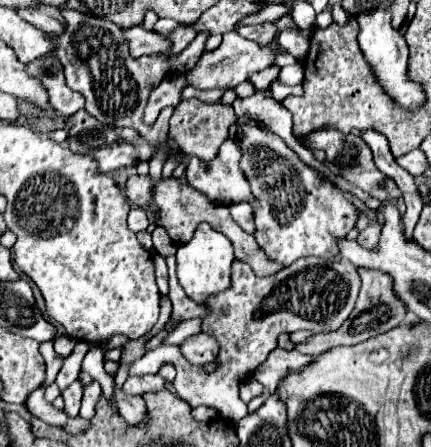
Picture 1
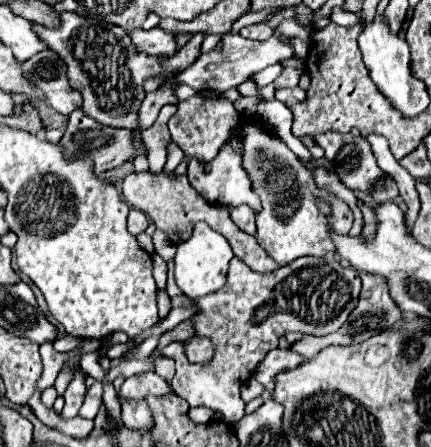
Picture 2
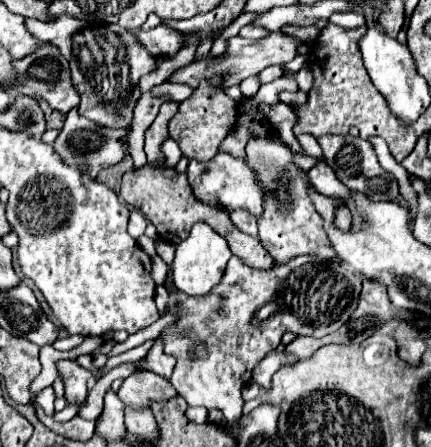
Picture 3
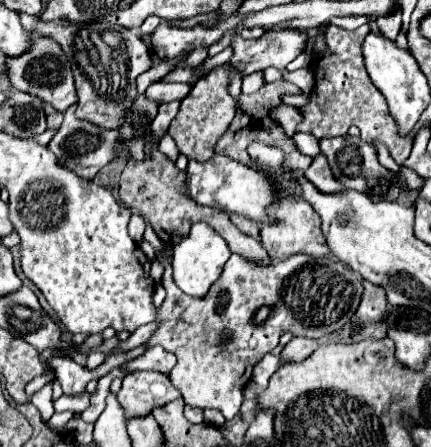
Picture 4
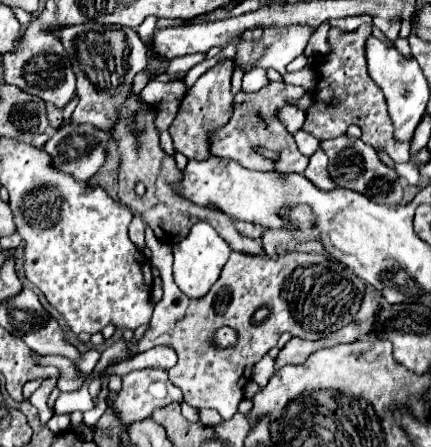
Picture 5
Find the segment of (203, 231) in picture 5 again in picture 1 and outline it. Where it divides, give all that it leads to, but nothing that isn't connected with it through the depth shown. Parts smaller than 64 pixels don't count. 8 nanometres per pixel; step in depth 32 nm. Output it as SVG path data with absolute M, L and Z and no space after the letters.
M208 222L198 224L194 238L178 246L176 260L178 260L178 280L186 296L192 298L196 304L204 304L210 296L222 290L228 290L232 286L232 280L230 280L230 266L234 262L232 242L222 232L214 230Z

